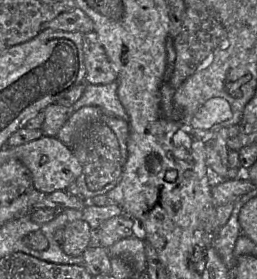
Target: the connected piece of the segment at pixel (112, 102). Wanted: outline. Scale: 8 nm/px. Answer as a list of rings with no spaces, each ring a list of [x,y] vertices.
[[[117,81],[106,85],[86,84],[82,96],[72,105],[73,111],[85,106],[96,106],[104,115],[127,120],[127,113],[117,94]]]

